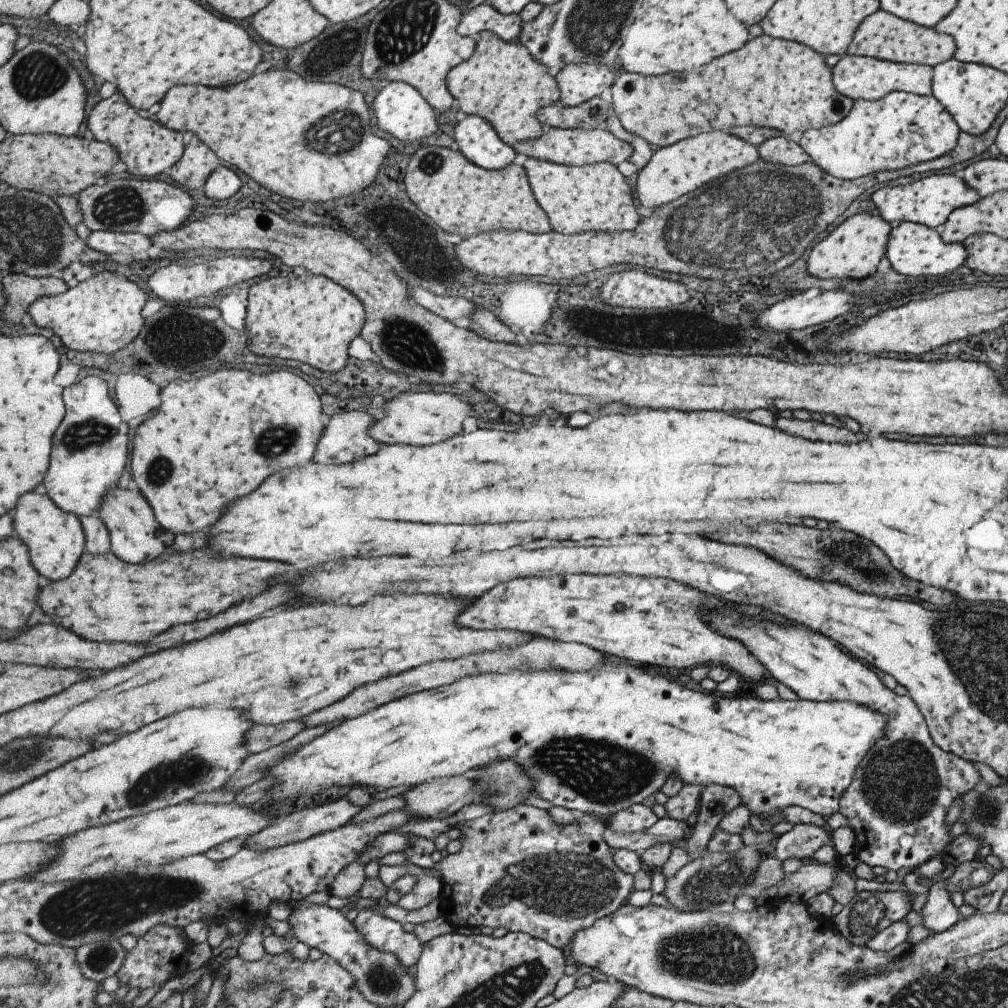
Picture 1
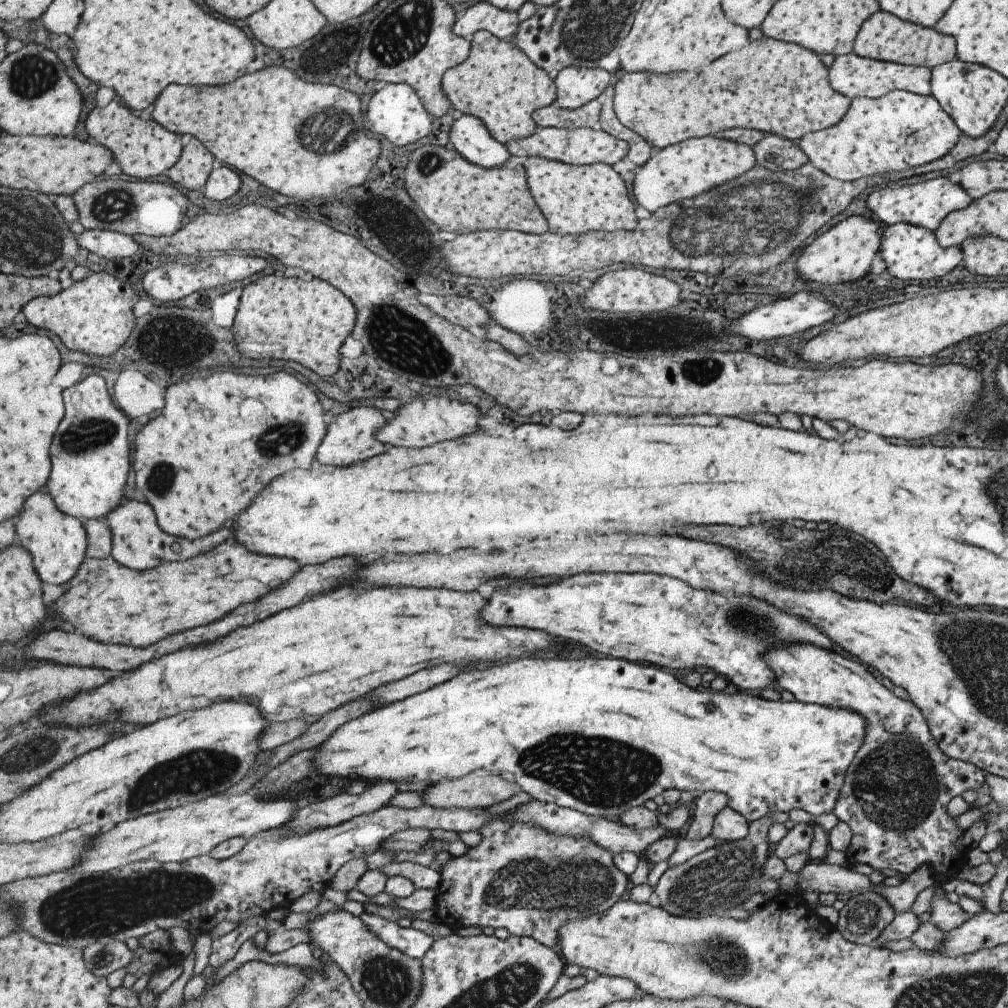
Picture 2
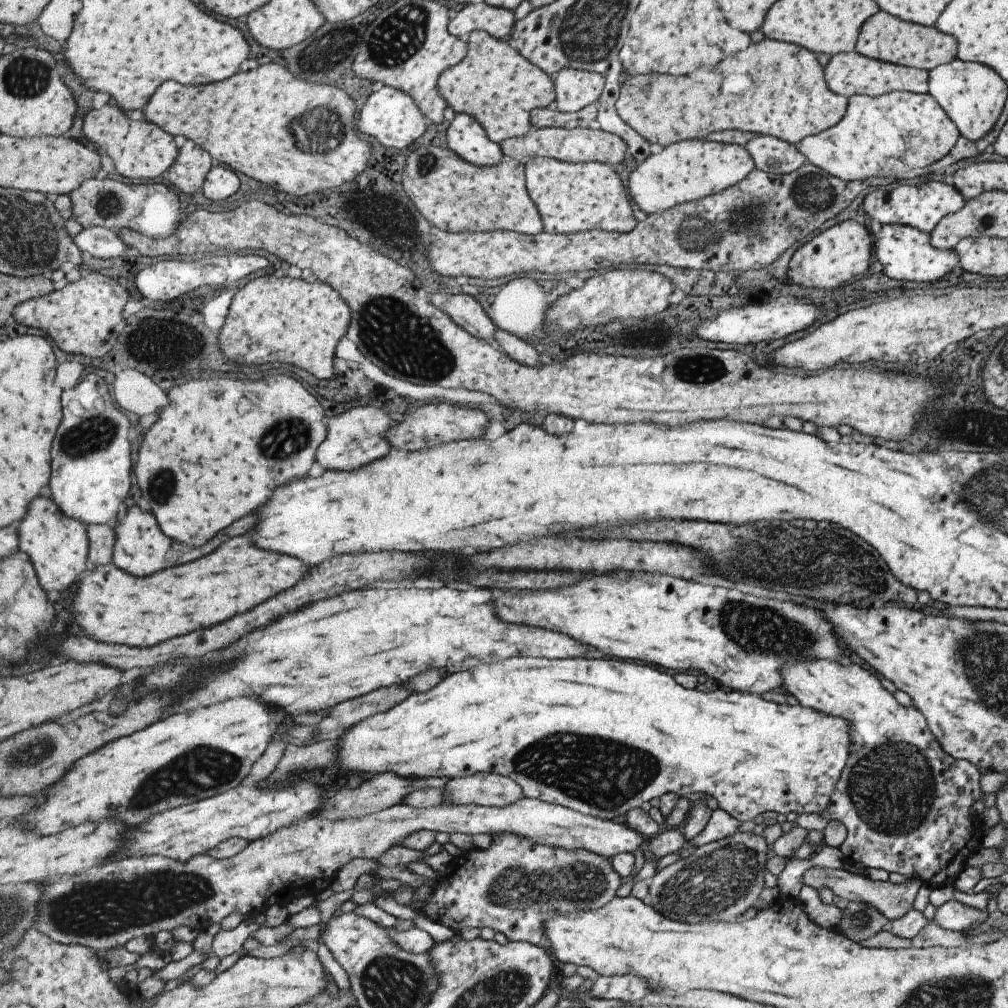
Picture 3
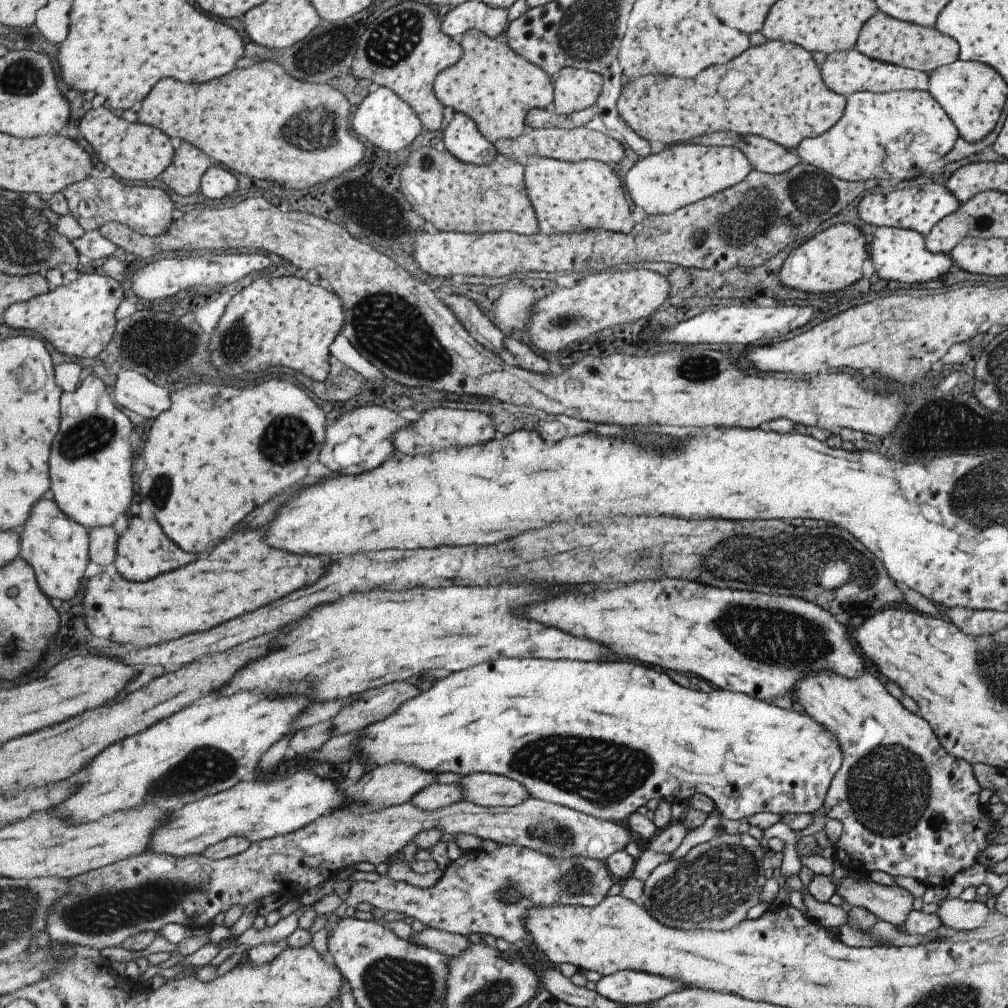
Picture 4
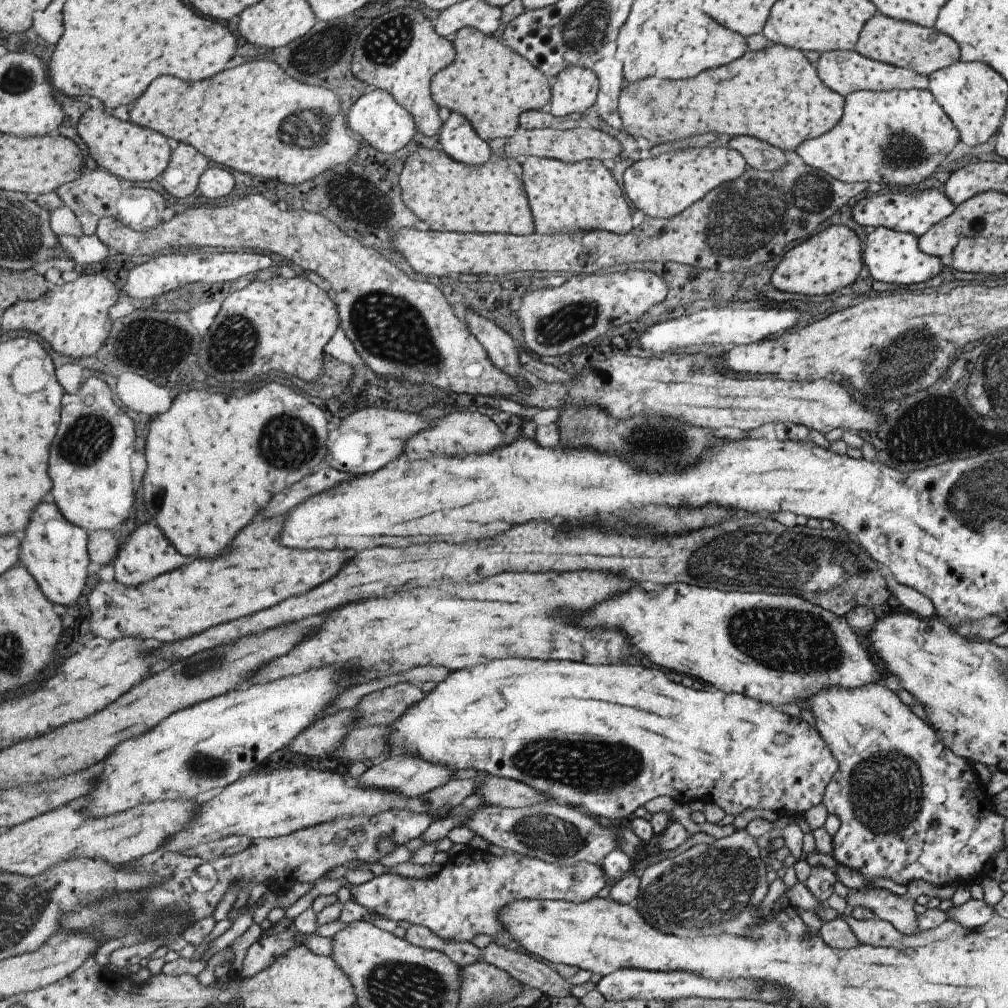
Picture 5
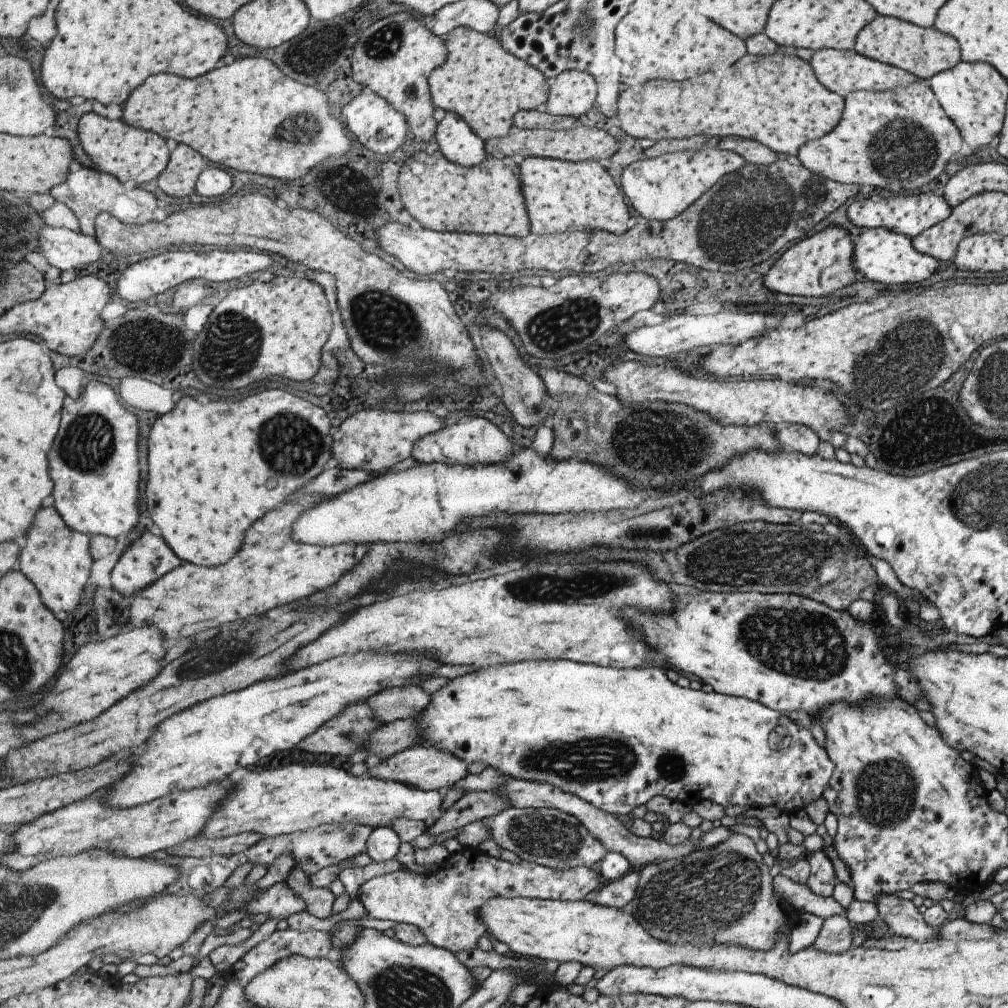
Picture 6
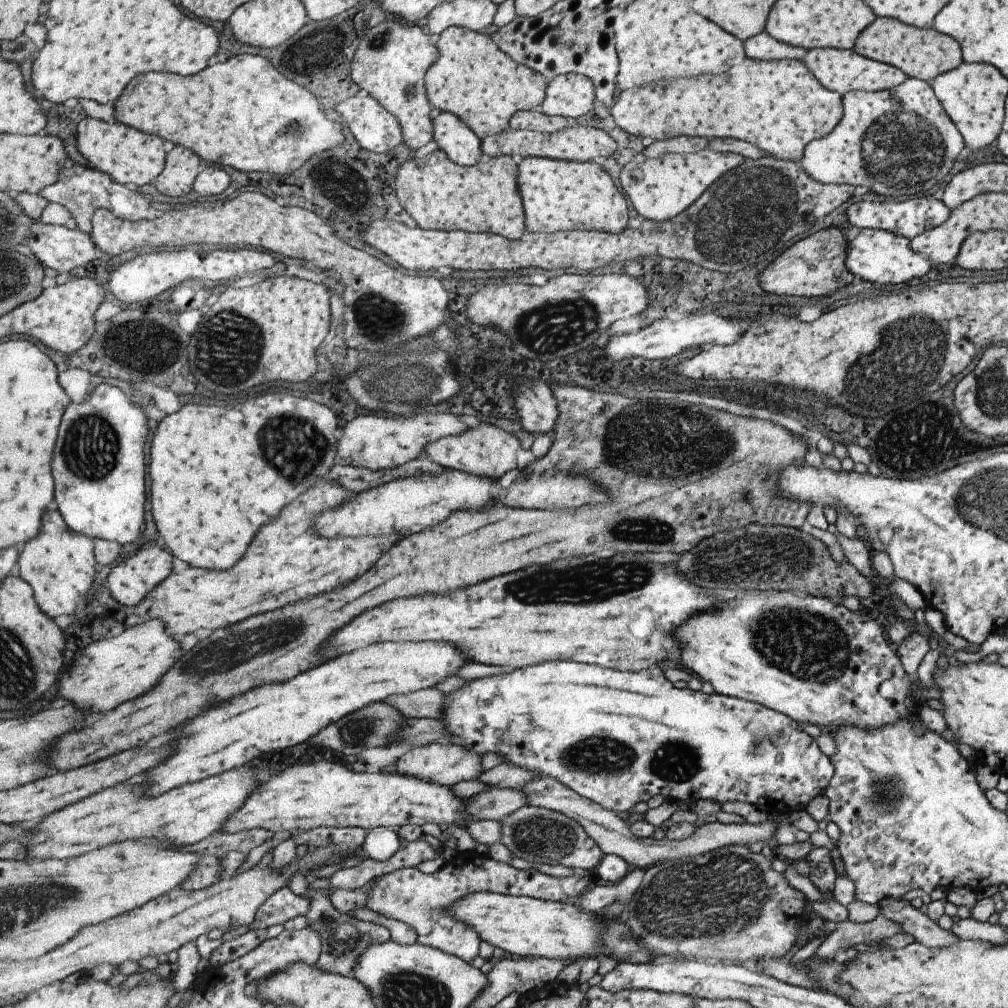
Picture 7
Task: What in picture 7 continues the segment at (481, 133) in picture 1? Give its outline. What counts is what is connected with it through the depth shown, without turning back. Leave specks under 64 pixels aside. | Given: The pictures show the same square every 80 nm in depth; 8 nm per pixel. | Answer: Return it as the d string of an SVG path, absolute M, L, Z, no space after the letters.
M442 111L436 116L434 140L459 166L478 165L484 158L483 139L456 114Z

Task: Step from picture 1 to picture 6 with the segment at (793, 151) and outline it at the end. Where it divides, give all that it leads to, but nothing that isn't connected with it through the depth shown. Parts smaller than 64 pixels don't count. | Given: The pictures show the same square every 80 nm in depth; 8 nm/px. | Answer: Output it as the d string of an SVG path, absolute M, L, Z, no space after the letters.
M723 138L718 142L718 148L737 153L745 163L752 165L769 166L780 156L759 142L746 138Z

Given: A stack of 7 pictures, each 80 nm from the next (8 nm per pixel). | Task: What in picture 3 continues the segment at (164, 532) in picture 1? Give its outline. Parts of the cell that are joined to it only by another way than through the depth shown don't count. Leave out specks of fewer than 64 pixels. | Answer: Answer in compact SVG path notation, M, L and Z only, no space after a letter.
M133 505L126 511L126 516L122 522L117 524L115 522L116 543L114 546L115 558L113 558L113 562L117 566L121 566L123 570L131 572L131 574L137 574L139 577L149 577L151 574L159 572L159 570L165 570L165 568L171 568L171 566L179 566L179 564L187 564L191 560L197 560L201 556L211 554L225 540L241 536L247 530L251 530L255 522L257 522L255 516L241 518L241 522L235 522L233 526L229 526L229 530L225 530L225 534L217 534L217 538L213 538L213 542L207 542L201 548L191 548L191 546L185 546L185 544L181 544L181 542L165 536L163 530L161 530L160 522L152 511L141 510L139 506Z

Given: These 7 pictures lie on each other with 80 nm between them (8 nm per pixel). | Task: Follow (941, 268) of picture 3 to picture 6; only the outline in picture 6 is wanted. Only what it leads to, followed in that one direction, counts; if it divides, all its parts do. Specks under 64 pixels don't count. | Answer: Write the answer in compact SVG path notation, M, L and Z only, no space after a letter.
M883 227L868 229L867 232L859 234L852 252L852 265L855 272L858 270L867 280L881 282L887 286L923 282L935 272L937 262L936 258L917 252L908 236L897 234Z

